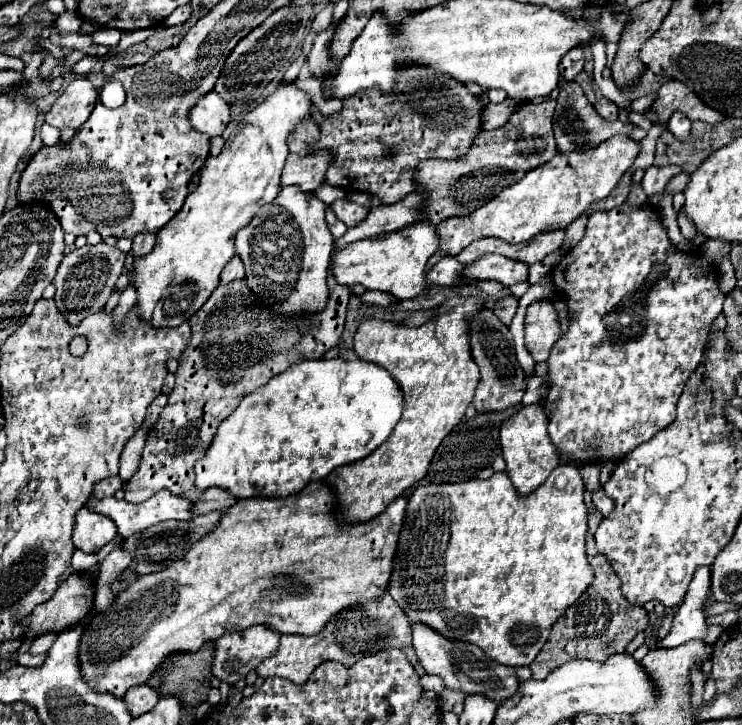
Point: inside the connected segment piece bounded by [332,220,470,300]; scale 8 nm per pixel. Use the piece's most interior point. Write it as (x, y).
(396, 262)

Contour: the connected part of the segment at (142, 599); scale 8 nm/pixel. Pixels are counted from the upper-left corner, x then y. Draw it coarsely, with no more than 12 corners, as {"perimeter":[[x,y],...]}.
{"perimeter":[[324,480],[238,500],[92,616],[122,698],[172,652],[316,634],[390,586],[408,496],[340,518]]}

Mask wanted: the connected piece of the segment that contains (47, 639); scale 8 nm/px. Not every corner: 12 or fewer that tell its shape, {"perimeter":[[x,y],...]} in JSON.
{"perimeter":[[56,634],[36,638],[28,654],[46,654]]}

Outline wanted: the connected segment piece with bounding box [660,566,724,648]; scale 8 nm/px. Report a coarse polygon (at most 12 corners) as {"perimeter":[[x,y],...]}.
{"perimeter":[[710,568],[694,572],[670,634],[660,646],[714,644],[722,626],[706,622]]}

